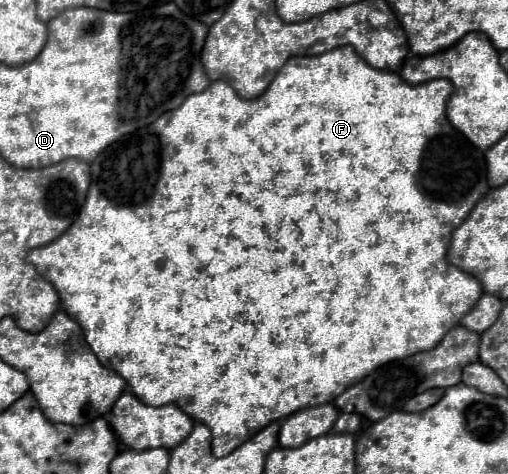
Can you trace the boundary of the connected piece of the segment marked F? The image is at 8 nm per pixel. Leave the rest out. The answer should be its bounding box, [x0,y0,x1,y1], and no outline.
[27,45,487,457]

